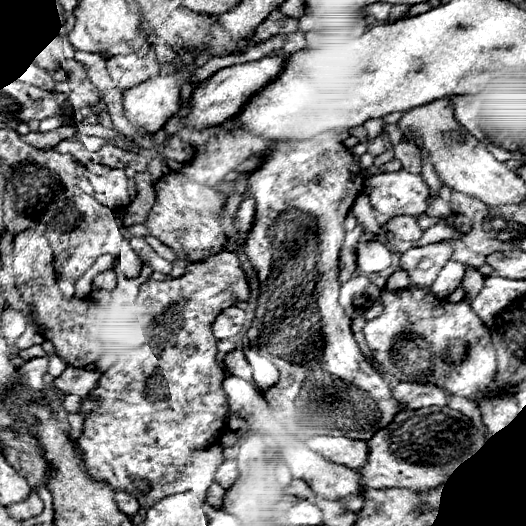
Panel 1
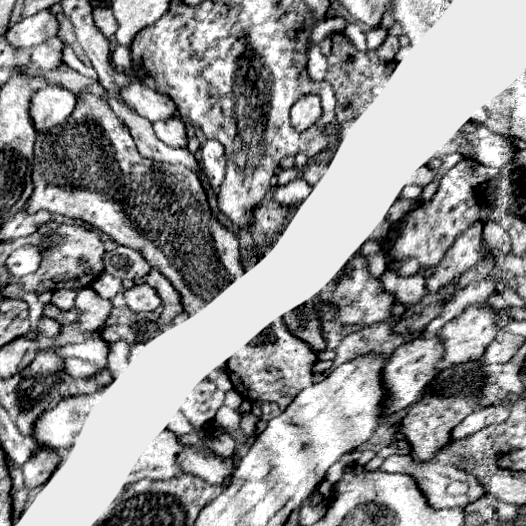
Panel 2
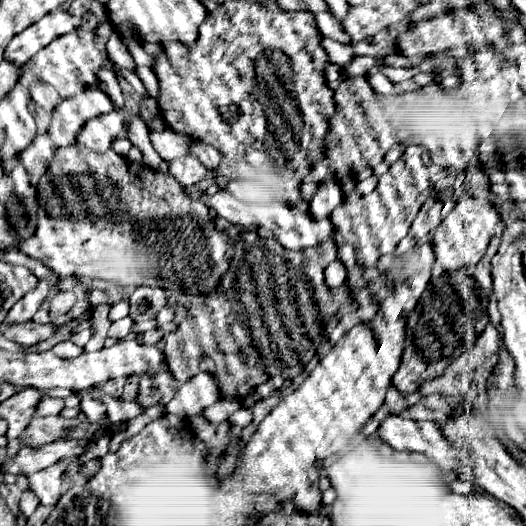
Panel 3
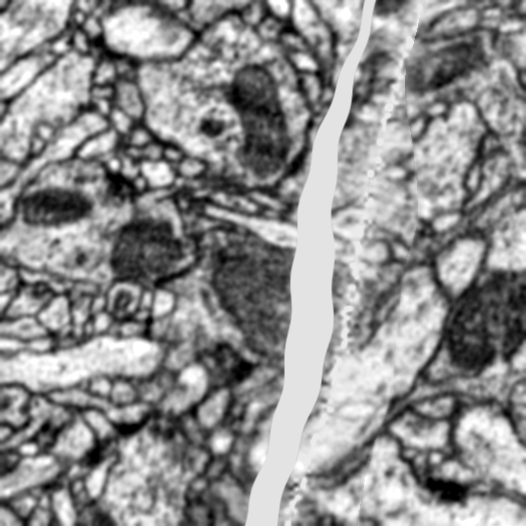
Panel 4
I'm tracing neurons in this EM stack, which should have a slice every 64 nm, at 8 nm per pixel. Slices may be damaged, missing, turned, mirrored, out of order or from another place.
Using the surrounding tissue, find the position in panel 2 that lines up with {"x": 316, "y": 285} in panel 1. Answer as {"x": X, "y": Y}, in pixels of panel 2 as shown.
{"x": 168, "y": 257}

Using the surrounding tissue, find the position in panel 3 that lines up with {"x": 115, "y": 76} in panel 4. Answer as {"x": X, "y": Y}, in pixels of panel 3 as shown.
{"x": 128, "y": 50}

